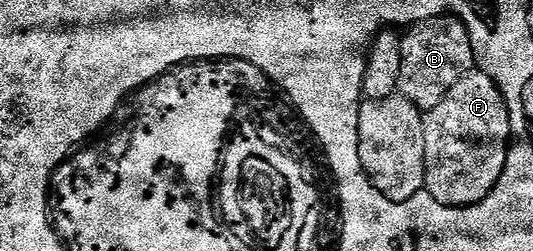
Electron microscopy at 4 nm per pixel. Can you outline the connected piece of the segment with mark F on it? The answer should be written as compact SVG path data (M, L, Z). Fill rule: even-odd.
M480 71L465 73L436 107L425 110L425 192L457 209L483 201L496 187L510 150L510 112L500 87Z

